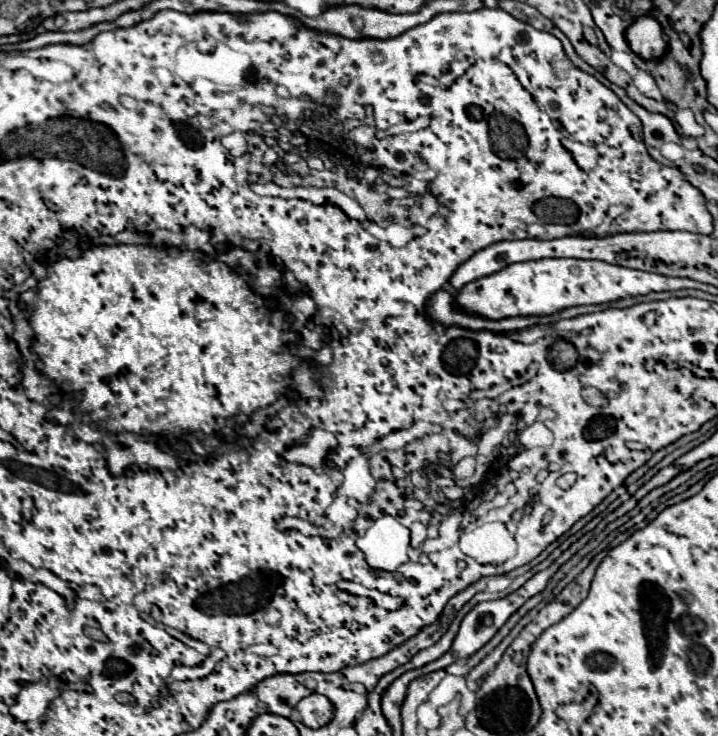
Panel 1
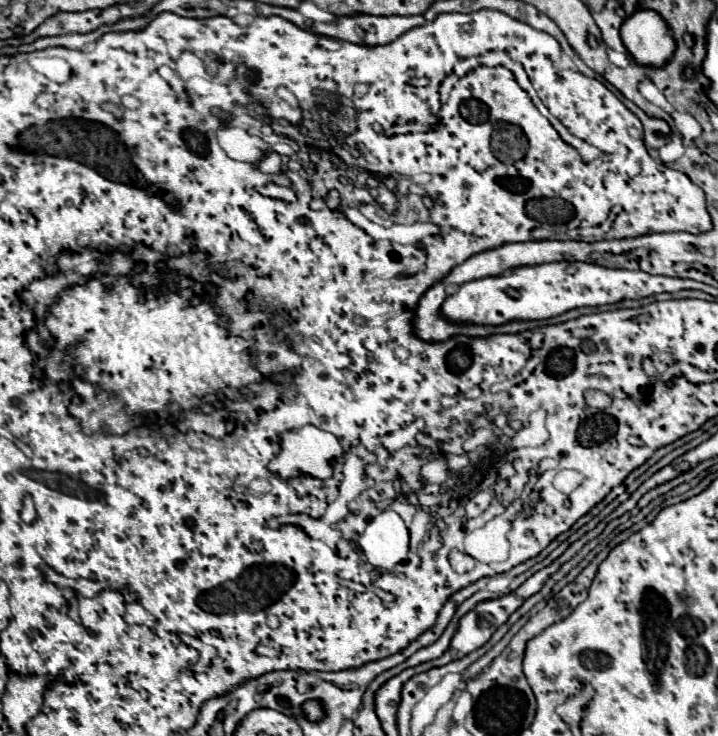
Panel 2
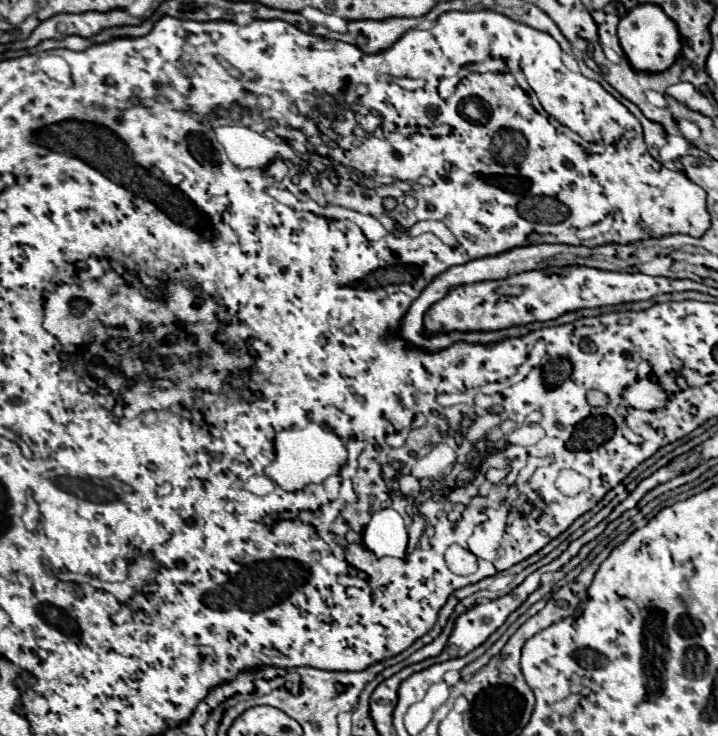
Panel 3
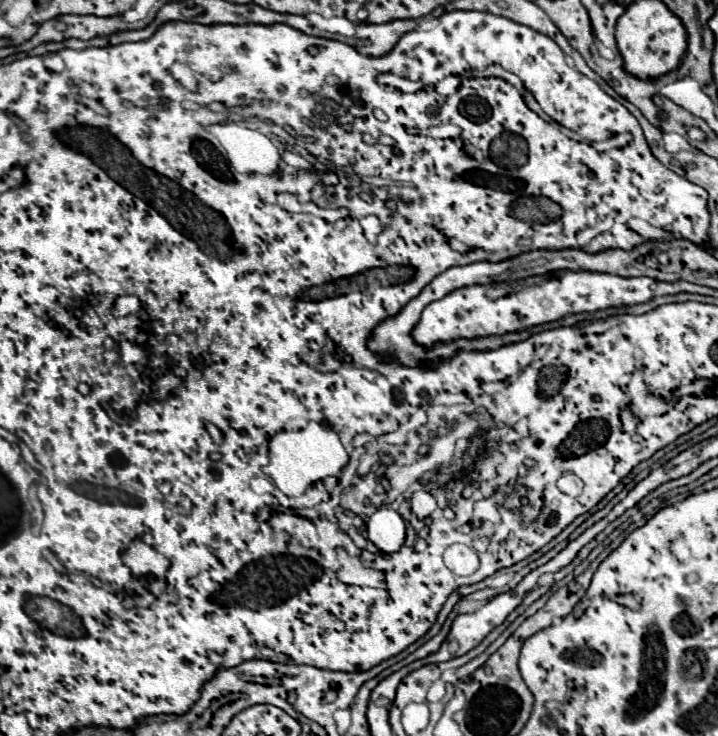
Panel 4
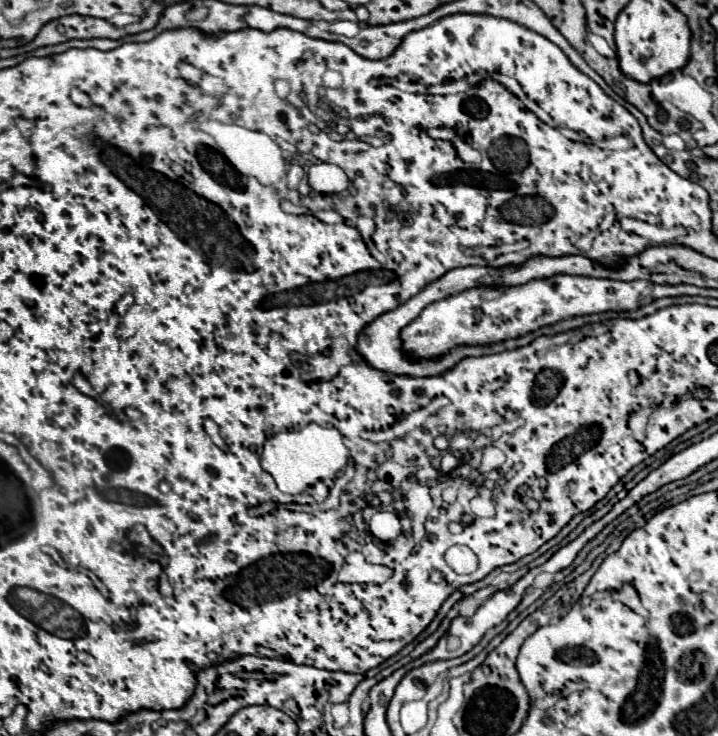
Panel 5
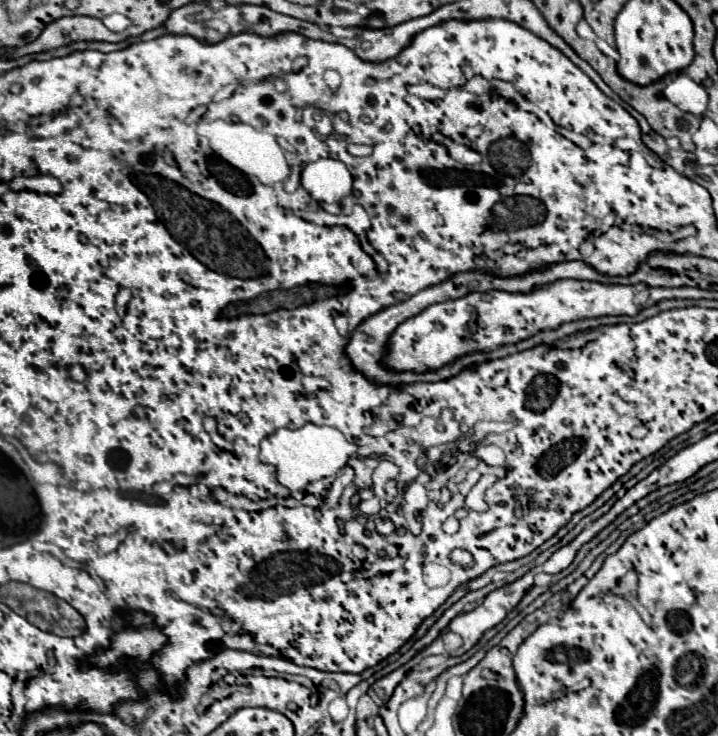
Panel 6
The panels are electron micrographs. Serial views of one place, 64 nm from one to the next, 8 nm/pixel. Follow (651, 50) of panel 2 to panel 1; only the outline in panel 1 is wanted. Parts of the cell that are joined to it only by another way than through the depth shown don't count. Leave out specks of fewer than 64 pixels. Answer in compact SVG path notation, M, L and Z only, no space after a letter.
M654 16L638 18L632 28L628 30L628 42L630 48L642 56L642 58L660 58L666 48L666 40L662 34L662 28Z

